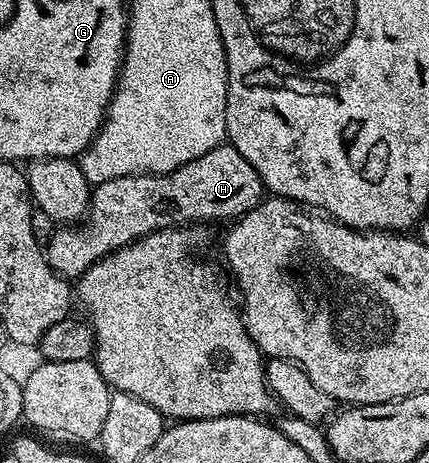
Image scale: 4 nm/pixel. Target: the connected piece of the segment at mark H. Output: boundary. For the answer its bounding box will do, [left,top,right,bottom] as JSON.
[45,143,264,279]

